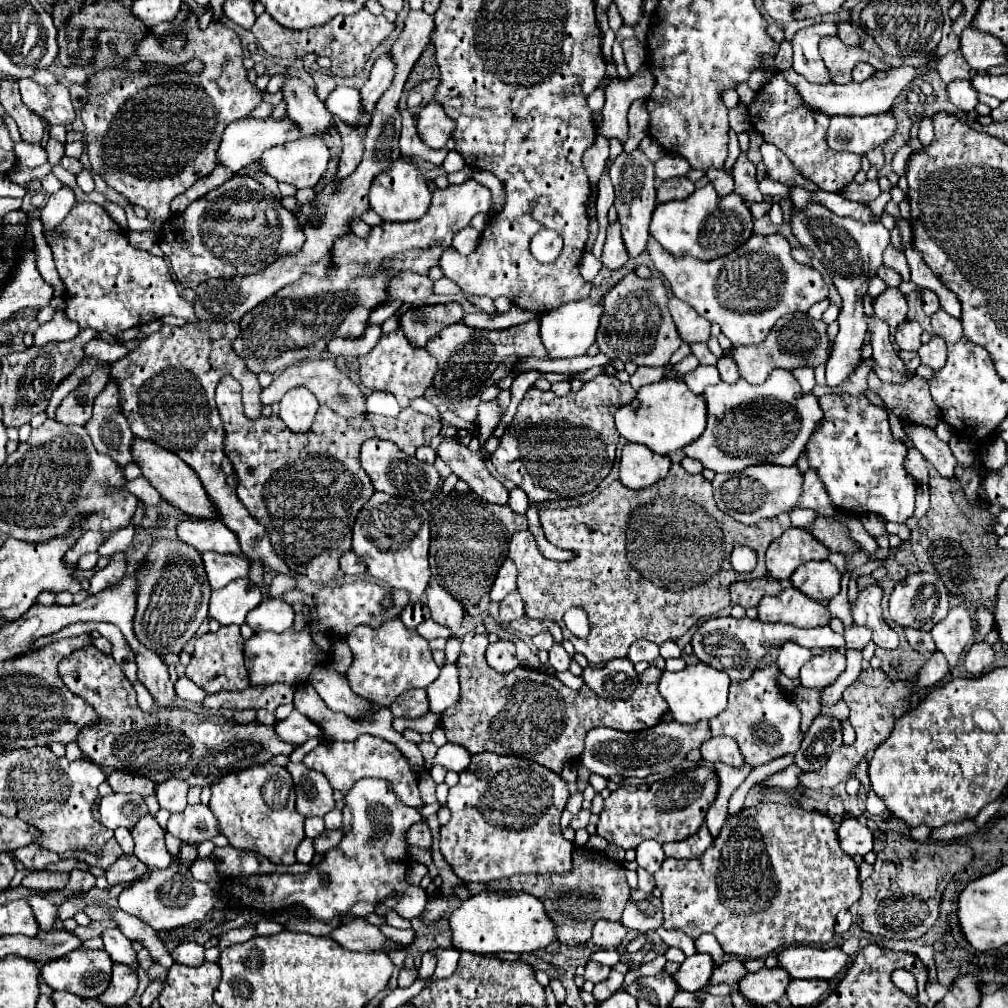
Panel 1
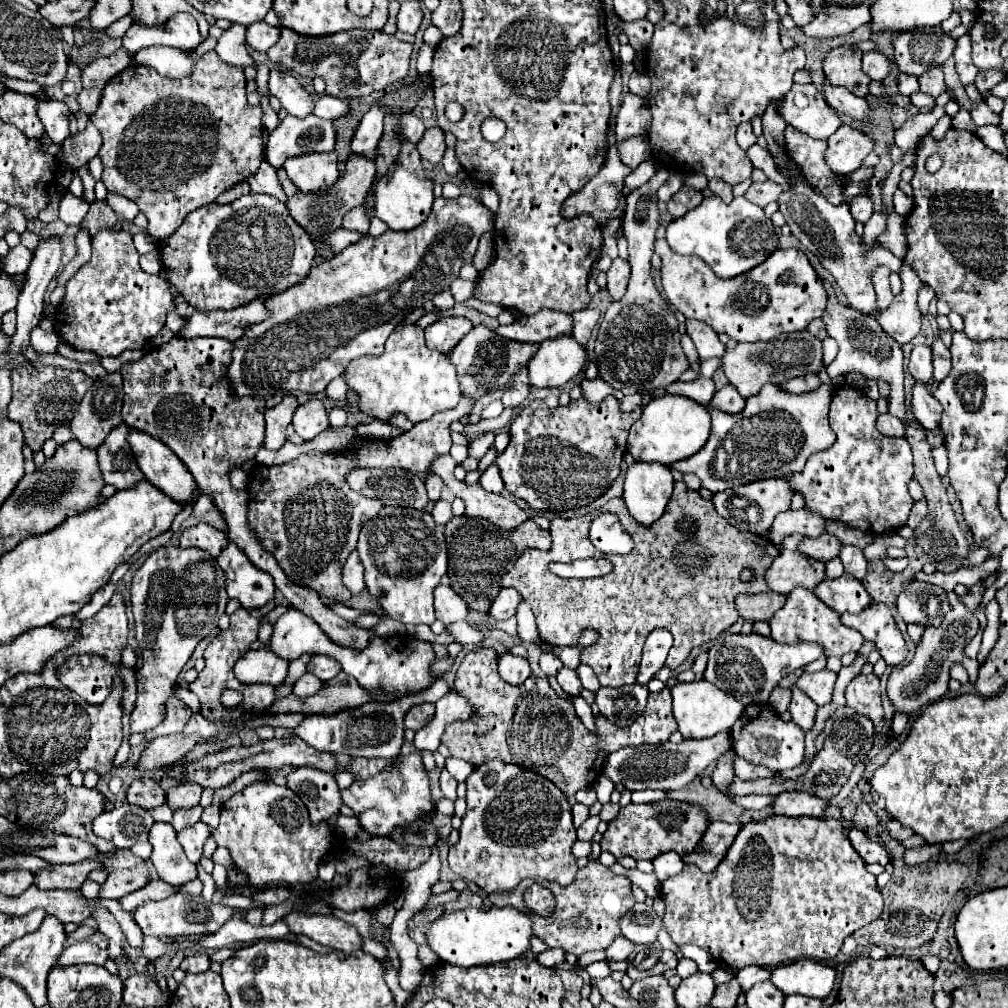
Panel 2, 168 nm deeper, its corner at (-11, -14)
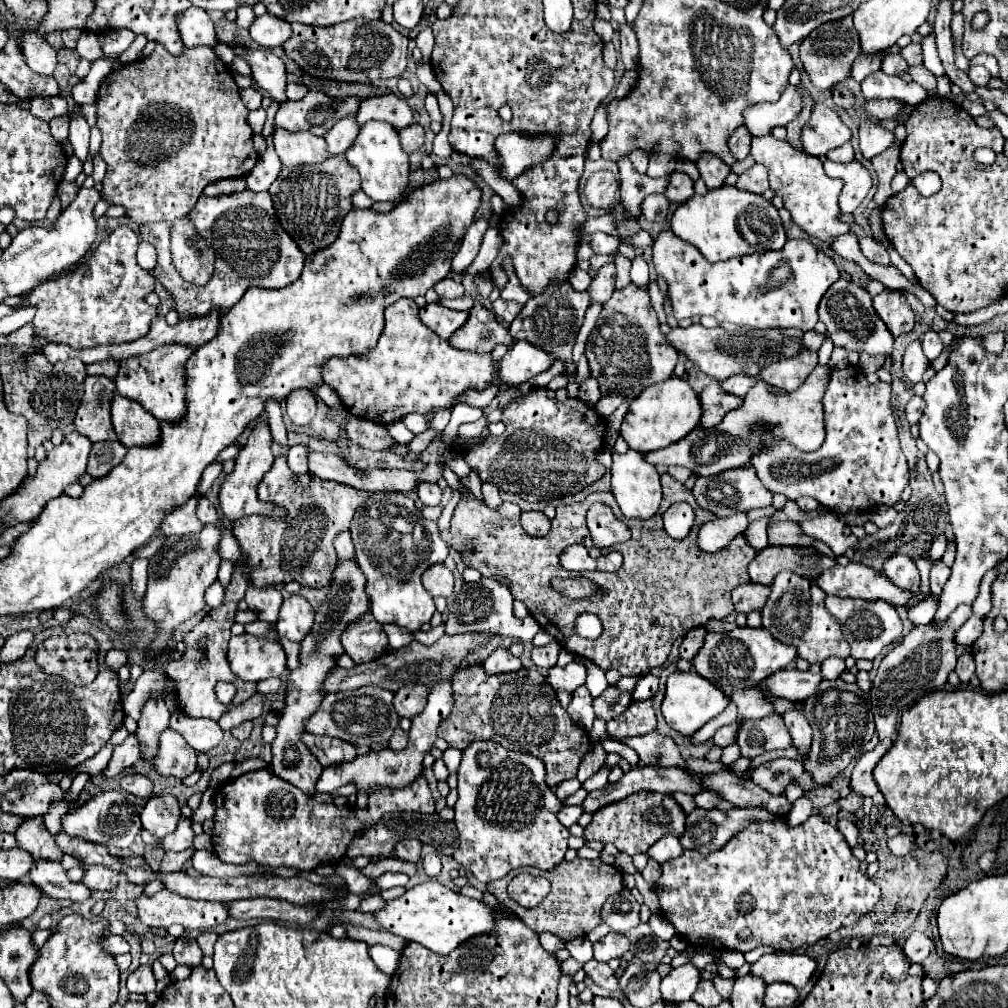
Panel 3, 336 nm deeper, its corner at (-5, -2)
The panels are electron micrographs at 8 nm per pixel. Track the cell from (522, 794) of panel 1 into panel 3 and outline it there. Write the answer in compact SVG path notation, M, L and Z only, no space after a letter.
M490 740L474 742L464 750L458 768L454 824L460 834L460 846L452 858L480 882L504 878L518 866L552 870L568 850L570 832L558 820L562 806L546 784L546 768L540 758L506 750Z

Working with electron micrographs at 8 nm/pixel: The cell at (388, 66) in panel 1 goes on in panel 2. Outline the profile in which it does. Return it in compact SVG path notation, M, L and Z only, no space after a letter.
M374 104L360 120L352 140L350 140L350 152L358 154L358 156L366 156L372 158L378 142L382 138L382 128L384 128L384 116L386 110L380 104Z

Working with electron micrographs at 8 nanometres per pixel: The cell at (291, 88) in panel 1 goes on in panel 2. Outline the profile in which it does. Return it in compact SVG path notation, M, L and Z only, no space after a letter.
M270 70L268 78L268 90L272 96L276 96L282 104L282 108L288 114L294 116L308 116L312 112L312 94L308 94L302 84L290 74L290 72L280 72L280 70Z

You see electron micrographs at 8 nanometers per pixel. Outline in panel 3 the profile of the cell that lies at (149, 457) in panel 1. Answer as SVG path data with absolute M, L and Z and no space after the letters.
M114 394L112 404L112 424L118 434L118 440L126 448L152 448L160 440L160 422L154 420L142 406L134 400Z

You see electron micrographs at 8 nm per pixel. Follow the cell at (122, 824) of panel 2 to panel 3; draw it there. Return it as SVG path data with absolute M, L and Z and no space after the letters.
M114 790L100 792L94 798L90 798L86 804L82 804L74 814L66 814L62 820L62 828L70 836L84 838L88 842L98 842L104 846L112 844L118 848L130 846L136 834L142 830L136 806L122 792L114 792Z

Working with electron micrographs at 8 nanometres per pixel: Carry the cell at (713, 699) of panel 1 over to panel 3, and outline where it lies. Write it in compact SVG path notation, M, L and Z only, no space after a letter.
M674 672L668 676L666 684L666 698L662 702L662 714L670 728L678 730L684 736L692 736L698 728L702 728L708 720L718 716L726 706L730 698L722 694L712 682L698 676L696 672Z

